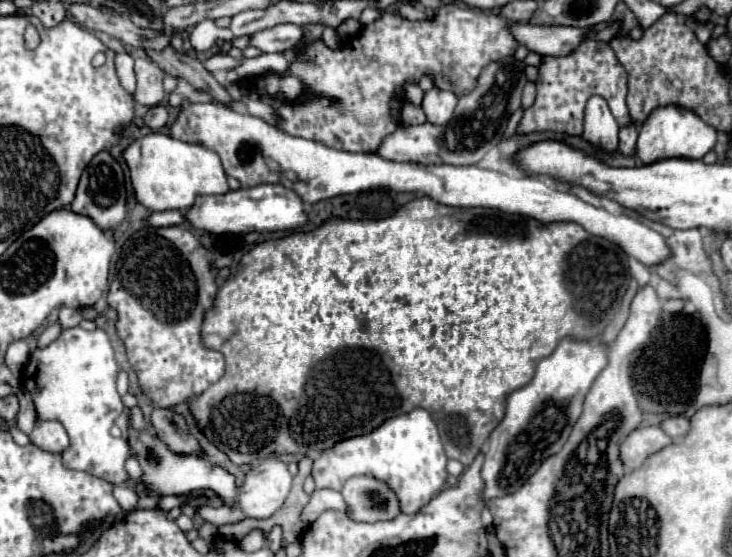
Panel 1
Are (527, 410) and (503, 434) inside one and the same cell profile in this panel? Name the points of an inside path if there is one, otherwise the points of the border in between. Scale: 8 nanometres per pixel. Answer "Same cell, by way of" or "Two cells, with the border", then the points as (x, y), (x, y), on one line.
Same cell, by way of (526, 412)

